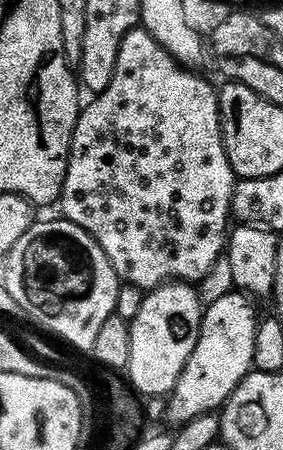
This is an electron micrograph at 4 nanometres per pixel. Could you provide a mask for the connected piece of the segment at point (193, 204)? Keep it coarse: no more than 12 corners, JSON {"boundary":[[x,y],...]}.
{"boundary":[[146,29],[76,119],[59,201],[116,275],[199,282],[234,173],[217,89]]}

